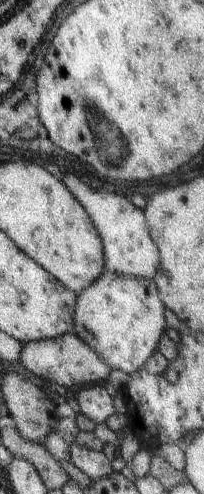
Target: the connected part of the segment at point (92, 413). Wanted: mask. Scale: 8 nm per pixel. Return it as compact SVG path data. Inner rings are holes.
M103 384L81 386L75 399L79 412L94 423L103 423L108 416L114 414L111 396L105 391Z

